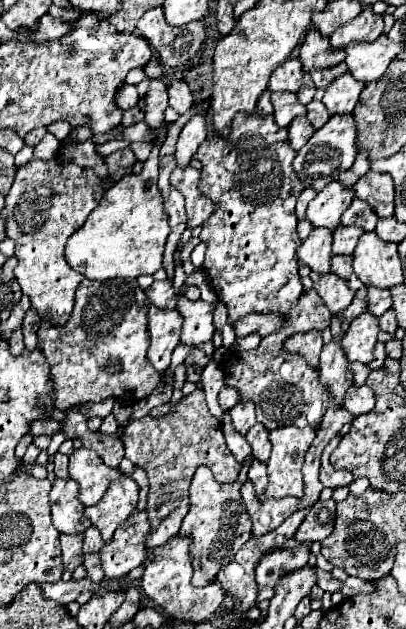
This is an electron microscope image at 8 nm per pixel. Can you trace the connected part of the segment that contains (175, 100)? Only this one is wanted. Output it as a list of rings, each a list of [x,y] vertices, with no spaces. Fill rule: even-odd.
[[[168,80],[168,94],[170,94],[170,106],[178,114],[184,114],[194,102],[192,92],[184,80]]]

